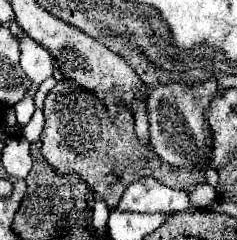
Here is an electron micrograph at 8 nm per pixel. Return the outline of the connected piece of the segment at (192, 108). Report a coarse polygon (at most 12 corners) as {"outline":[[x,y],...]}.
{"outline":[[216,80],[150,92],[150,144],[216,186],[206,110]]}

